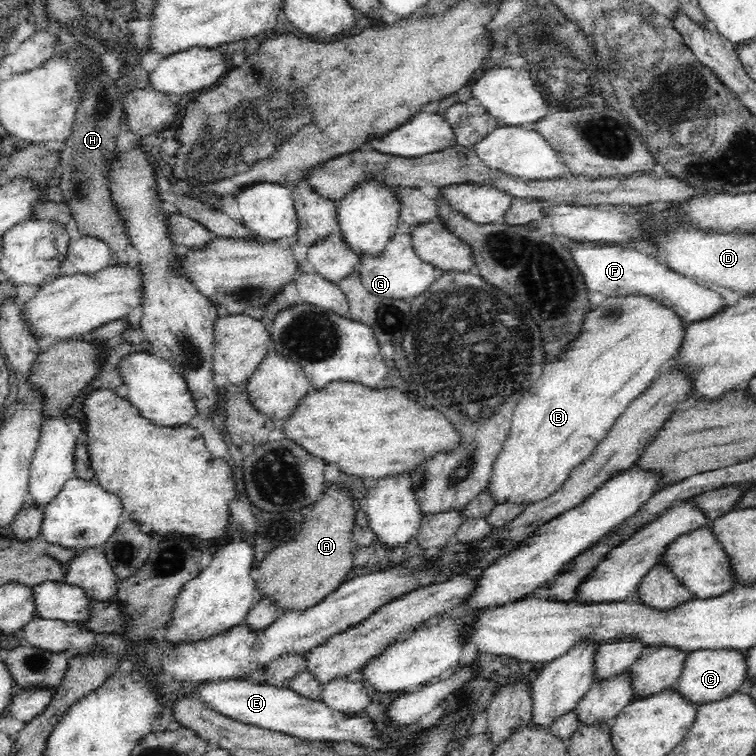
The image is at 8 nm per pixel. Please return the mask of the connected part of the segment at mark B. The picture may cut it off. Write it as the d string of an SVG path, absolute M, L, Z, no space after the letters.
M643 293L608 296L596 309L588 311L576 338L544 365L540 376L533 380L513 408L511 431L493 464L489 482L497 504L521 502L528 505L550 496L568 478L570 470L592 454L628 404L678 356L686 340L687 324L674 308Z

